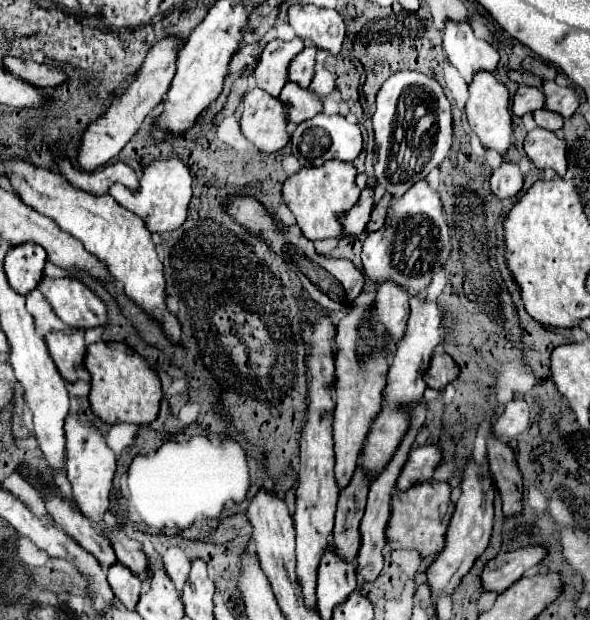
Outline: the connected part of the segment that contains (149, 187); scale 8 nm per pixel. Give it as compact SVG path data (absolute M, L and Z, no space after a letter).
M163 160L163 162L153 162L143 170L141 178L141 188L137 194L129 192L121 184L115 184L109 188L109 194L127 210L143 218L147 224L149 232L171 232L181 228L187 216L187 204L191 198L191 174L189 168L181 160Z

